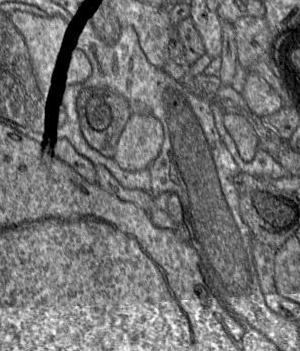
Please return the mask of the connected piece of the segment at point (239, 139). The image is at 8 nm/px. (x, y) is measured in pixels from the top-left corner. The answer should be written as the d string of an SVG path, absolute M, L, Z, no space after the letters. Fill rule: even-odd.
M225 113L223 122L234 139L241 158L250 162L259 147L259 140L252 125L243 116L233 113Z

